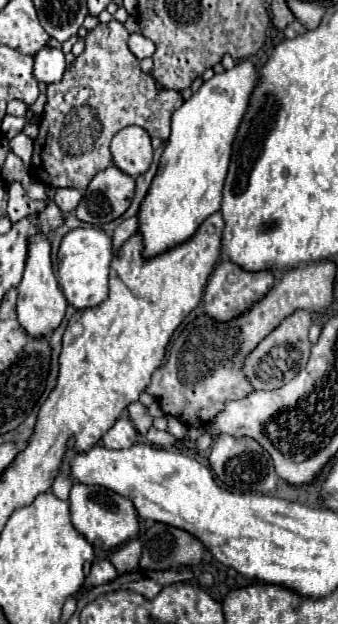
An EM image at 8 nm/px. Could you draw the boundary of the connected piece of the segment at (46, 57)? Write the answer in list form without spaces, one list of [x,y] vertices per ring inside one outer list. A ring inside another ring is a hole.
[[[44,47],[34,55],[34,77],[44,83],[58,83],[64,75],[66,63],[60,49]]]

